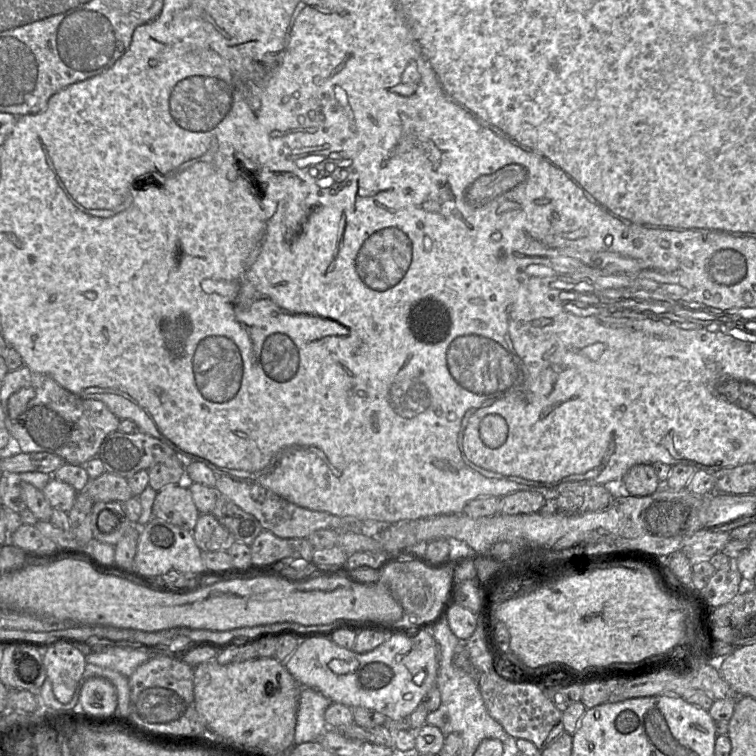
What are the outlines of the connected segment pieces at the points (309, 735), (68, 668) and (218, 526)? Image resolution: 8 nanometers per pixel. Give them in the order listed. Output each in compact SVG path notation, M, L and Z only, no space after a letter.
M301 686L294 745L320 740L328 729L324 716L325 711L332 703L318 690Z
M59 643L45 649L43 664L54 696L68 703L85 669L85 656L72 644Z
M211 513L199 515L192 535L202 552L226 551L236 541L234 535Z

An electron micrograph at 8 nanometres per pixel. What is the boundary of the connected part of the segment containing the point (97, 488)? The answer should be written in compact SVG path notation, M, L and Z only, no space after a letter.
M108 472L89 480L82 491L87 493L93 503L125 502L133 497L127 479Z

